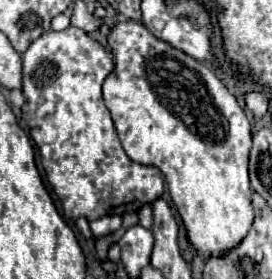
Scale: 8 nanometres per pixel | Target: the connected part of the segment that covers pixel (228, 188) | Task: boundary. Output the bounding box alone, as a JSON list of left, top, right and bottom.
[103,22,253,256]

